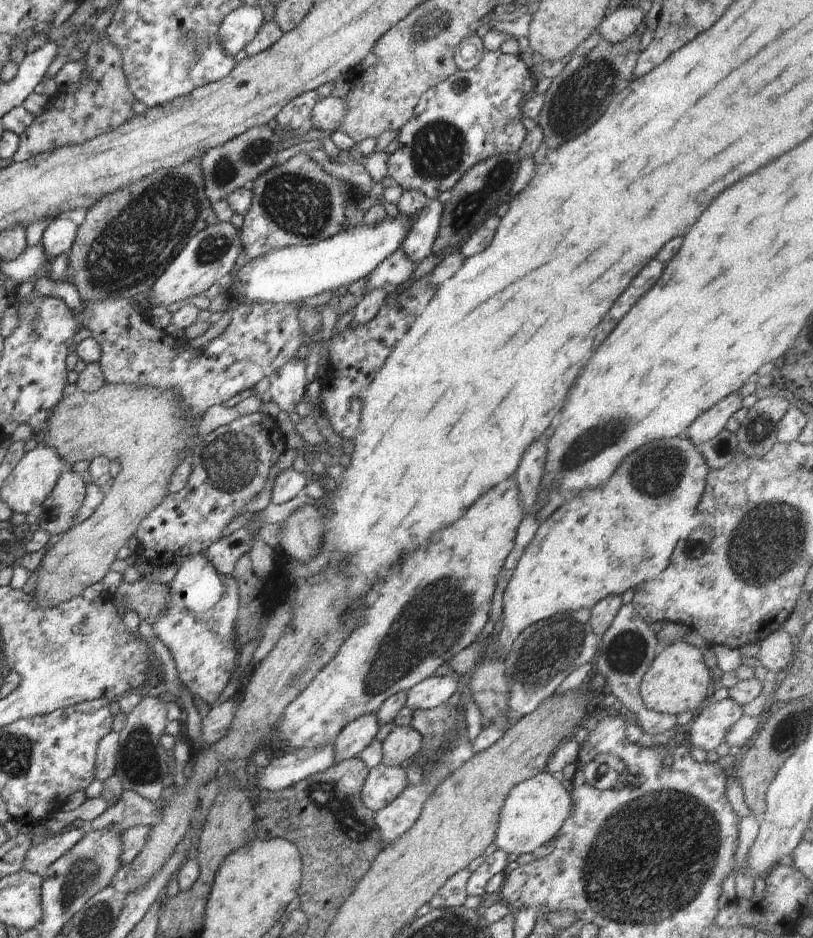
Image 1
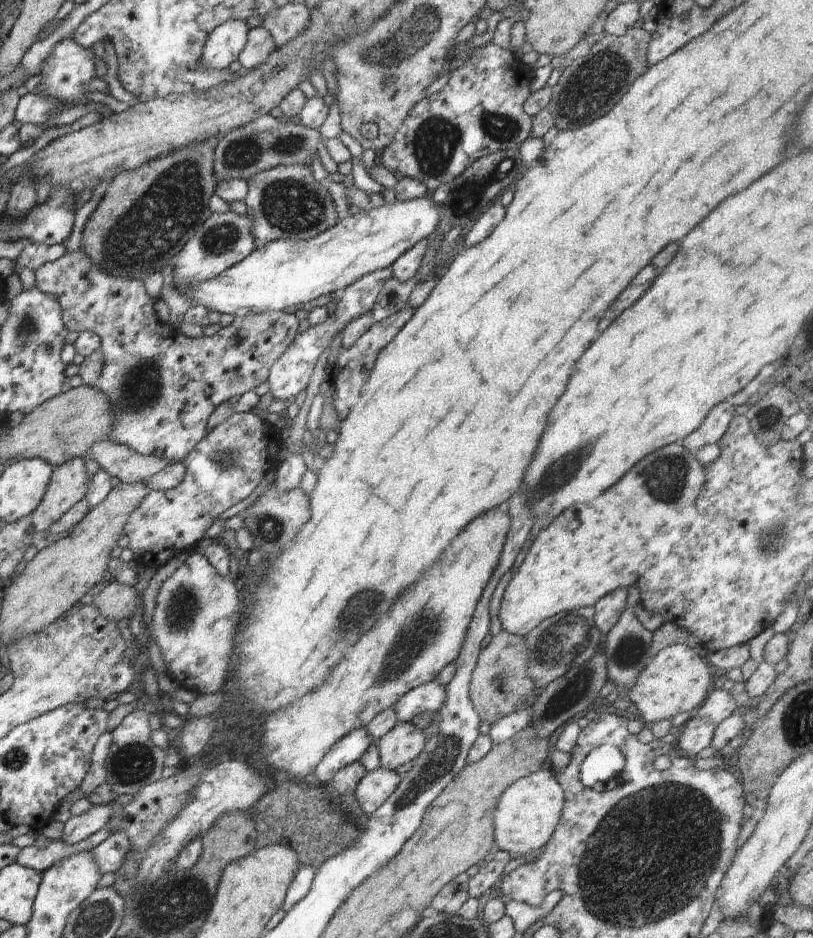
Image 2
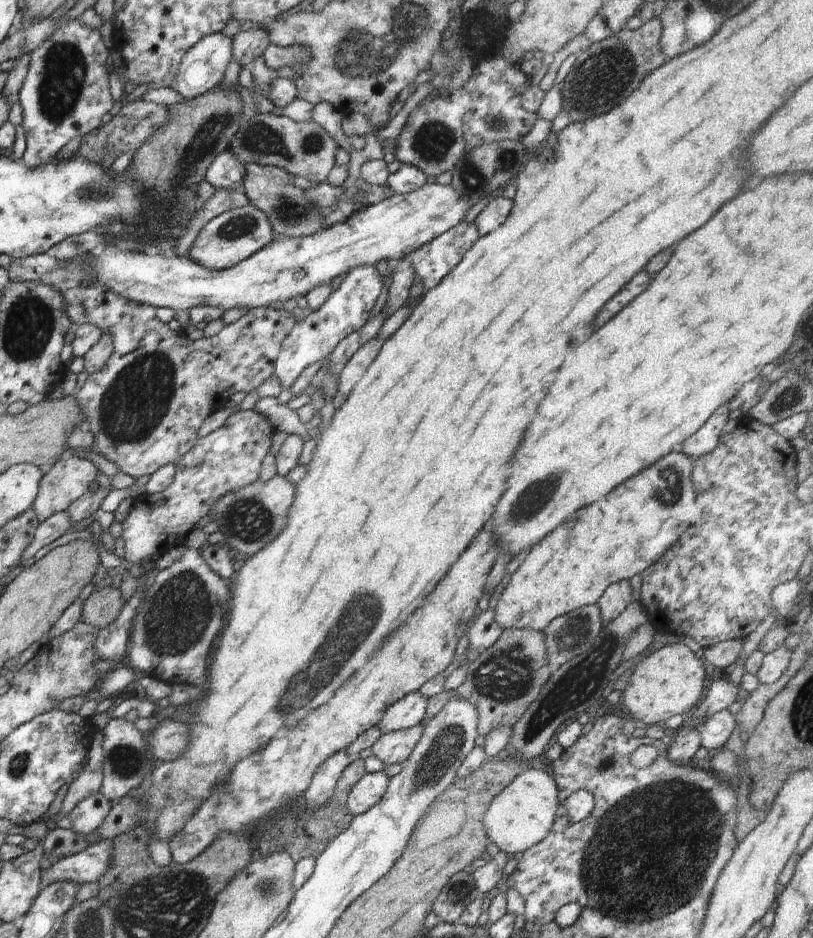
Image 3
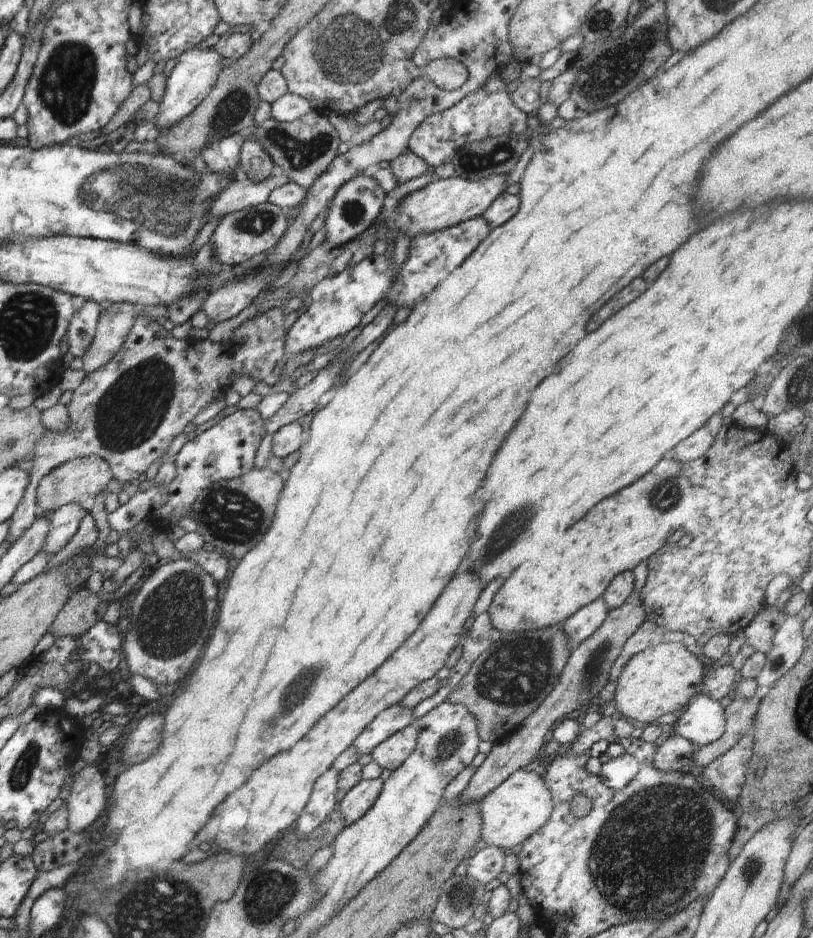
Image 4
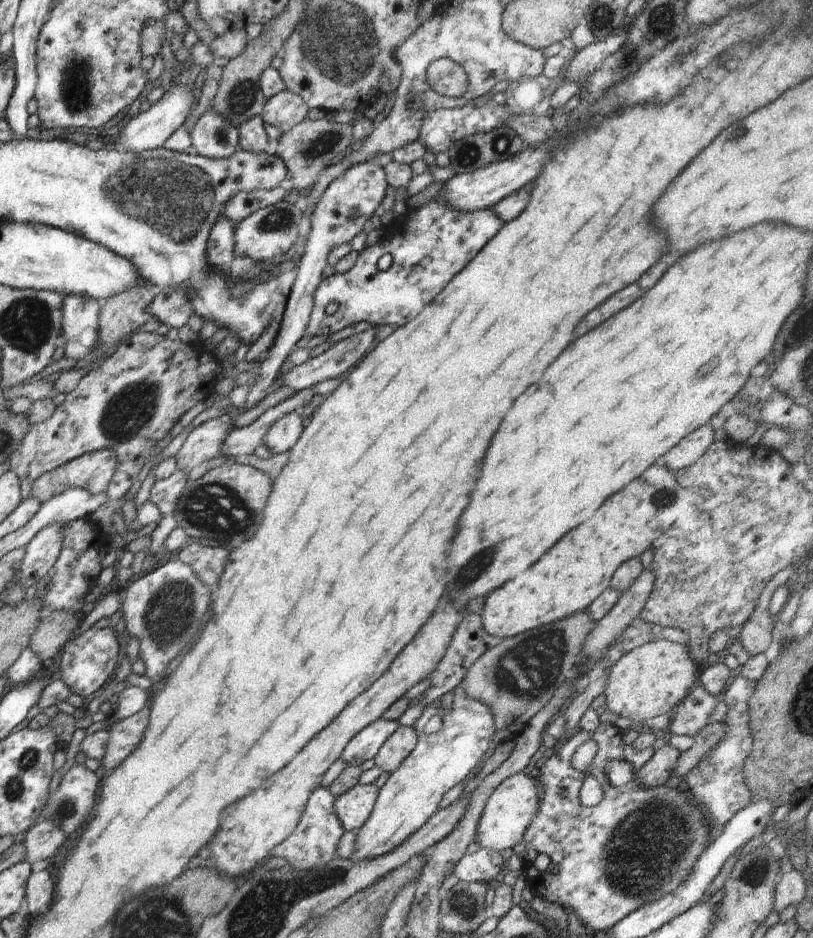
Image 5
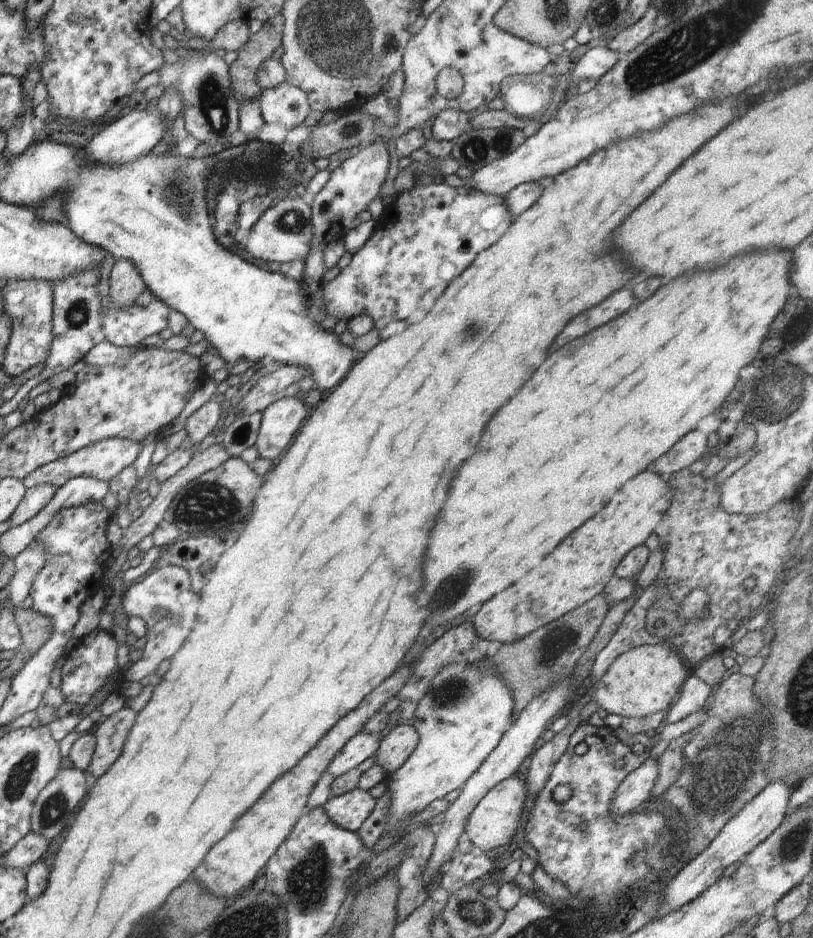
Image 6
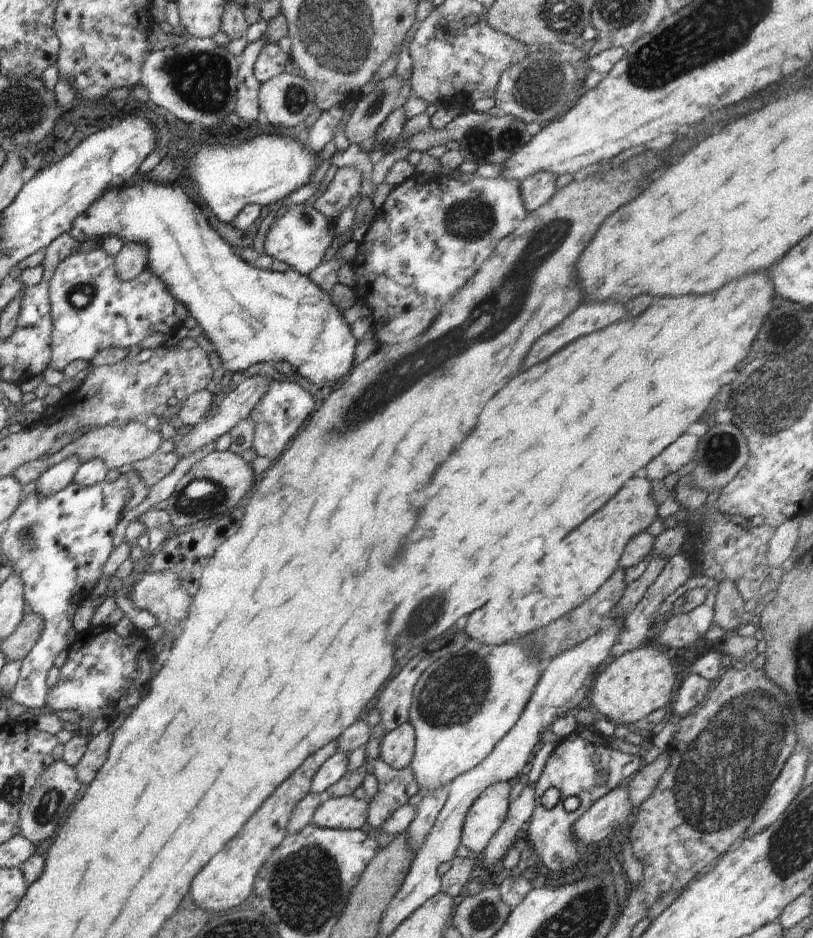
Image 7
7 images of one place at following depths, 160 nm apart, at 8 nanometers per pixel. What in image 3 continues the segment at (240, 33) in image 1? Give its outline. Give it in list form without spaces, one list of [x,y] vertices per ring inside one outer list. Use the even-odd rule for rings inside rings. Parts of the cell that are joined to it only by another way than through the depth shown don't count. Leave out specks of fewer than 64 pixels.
[[[224,33],[202,37],[180,61],[174,90],[195,99],[224,81],[224,72],[233,61],[232,39]]]

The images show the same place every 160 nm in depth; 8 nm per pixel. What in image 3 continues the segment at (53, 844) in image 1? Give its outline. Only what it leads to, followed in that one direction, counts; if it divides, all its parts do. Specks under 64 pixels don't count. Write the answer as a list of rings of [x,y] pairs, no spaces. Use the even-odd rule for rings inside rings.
[[[100,791],[87,799],[80,801],[68,817],[76,833],[83,835],[95,832],[95,830],[104,822],[106,815],[112,808],[112,803]]]

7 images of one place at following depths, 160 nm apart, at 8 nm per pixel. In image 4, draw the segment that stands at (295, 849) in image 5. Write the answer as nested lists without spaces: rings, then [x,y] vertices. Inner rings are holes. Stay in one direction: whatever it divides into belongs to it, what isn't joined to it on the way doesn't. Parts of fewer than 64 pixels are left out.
[[[330,767],[316,779],[308,804],[304,807],[294,824],[296,830],[302,836],[314,831],[335,810],[338,775],[339,770]]]

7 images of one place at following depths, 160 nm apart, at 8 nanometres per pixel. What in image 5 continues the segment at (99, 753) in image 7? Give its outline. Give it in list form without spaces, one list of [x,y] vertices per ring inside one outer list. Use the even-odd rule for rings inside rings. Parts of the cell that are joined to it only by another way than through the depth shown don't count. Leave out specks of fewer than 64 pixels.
[[[146,706],[127,719],[120,721],[111,718],[107,749],[101,759],[101,771],[114,770],[138,748],[144,730],[147,730],[149,714],[150,708]]]

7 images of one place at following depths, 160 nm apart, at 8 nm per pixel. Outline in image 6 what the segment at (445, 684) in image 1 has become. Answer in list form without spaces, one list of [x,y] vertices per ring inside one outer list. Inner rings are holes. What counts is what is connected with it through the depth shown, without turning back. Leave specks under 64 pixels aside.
[[[360,731],[356,736],[348,740],[340,749],[340,752],[335,754],[332,762],[328,765],[326,773],[337,777],[356,768],[366,758],[370,758],[370,756],[377,753],[381,740],[380,733],[370,734]]]

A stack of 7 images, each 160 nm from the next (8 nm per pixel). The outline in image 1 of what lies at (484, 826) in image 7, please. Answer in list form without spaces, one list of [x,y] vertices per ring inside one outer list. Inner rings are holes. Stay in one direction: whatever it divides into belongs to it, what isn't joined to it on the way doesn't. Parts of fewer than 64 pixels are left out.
[[[545,771],[516,784],[505,799],[499,830],[494,843],[510,857],[534,853],[537,848],[555,839],[571,812],[571,796],[562,784]]]

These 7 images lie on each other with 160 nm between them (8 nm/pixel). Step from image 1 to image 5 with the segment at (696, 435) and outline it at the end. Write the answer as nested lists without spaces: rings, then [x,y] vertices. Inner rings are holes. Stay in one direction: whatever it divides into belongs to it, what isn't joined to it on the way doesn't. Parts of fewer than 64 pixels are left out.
[[[708,424],[685,436],[661,460],[670,470],[679,470],[694,464],[714,442],[714,429]]]

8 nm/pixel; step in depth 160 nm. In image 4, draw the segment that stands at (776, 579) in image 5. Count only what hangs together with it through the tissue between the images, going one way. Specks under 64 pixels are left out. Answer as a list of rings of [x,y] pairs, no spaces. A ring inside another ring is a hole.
[[[766,605],[752,622],[742,630],[746,636],[746,643],[750,644],[756,651],[766,654],[773,647],[773,638],[776,631],[787,619],[780,608]]]

